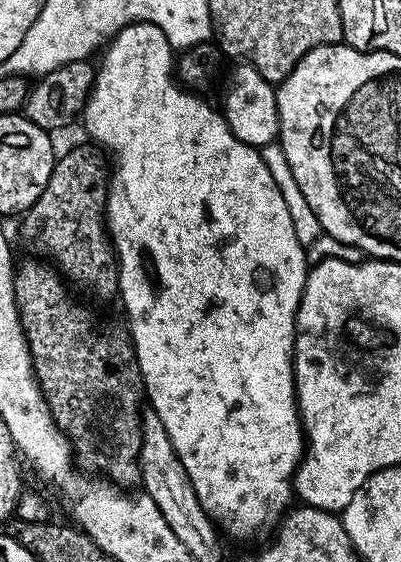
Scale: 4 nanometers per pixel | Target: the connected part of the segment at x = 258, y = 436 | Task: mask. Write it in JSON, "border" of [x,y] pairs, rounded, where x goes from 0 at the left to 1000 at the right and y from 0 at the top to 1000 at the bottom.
{"border":[[[329,41],[309,48],[249,93],[252,119],[247,112],[232,158],[212,181],[207,214],[214,237],[234,247],[224,249],[264,270],[282,269],[277,310],[267,319],[262,393],[282,443],[292,448],[297,534],[322,566],[317,589],[332,607],[332,623],[342,626],[359,708],[397,749],[406,749],[406,763],[416,763],[416,778],[426,778],[426,792],[436,792],[436,806],[446,806],[446,820],[456,820],[456,835],[466,835],[466,849],[476,849],[476,863],[486,863],[496,899],[506,899],[534,932],[556,945],[561,941],[576,957],[621,959],[658,938],[678,940],[723,907],[736,888],[731,847],[766,801],[761,769],[751,765],[741,735],[741,687],[731,676],[731,603],[741,598],[741,552],[761,512],[763,441],[736,422],[726,377],[706,359],[706,343],[696,343],[696,329],[686,329],[686,315],[676,315],[676,301],[666,301],[648,267],[596,251],[544,192],[539,198],[516,178],[501,176],[511,173],[444,146],[434,87],[411,75],[406,52],[387,44]]]}

